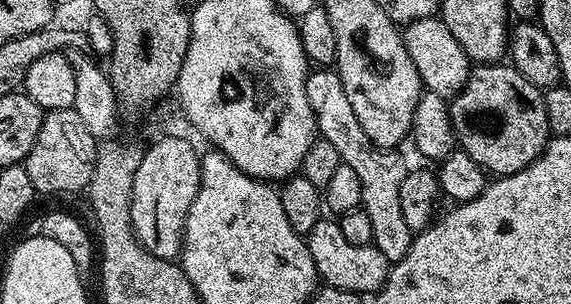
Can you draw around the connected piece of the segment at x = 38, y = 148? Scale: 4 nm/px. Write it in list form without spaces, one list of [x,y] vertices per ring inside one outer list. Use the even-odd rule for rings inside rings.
[[[72,107],[44,112],[39,137],[35,137],[35,145],[31,145],[31,153],[23,161],[23,166],[27,169],[27,177],[31,177],[34,192],[41,194],[42,191],[45,195],[69,195],[72,191],[84,192],[91,181],[98,146],[98,140],[88,131],[79,113]]]

